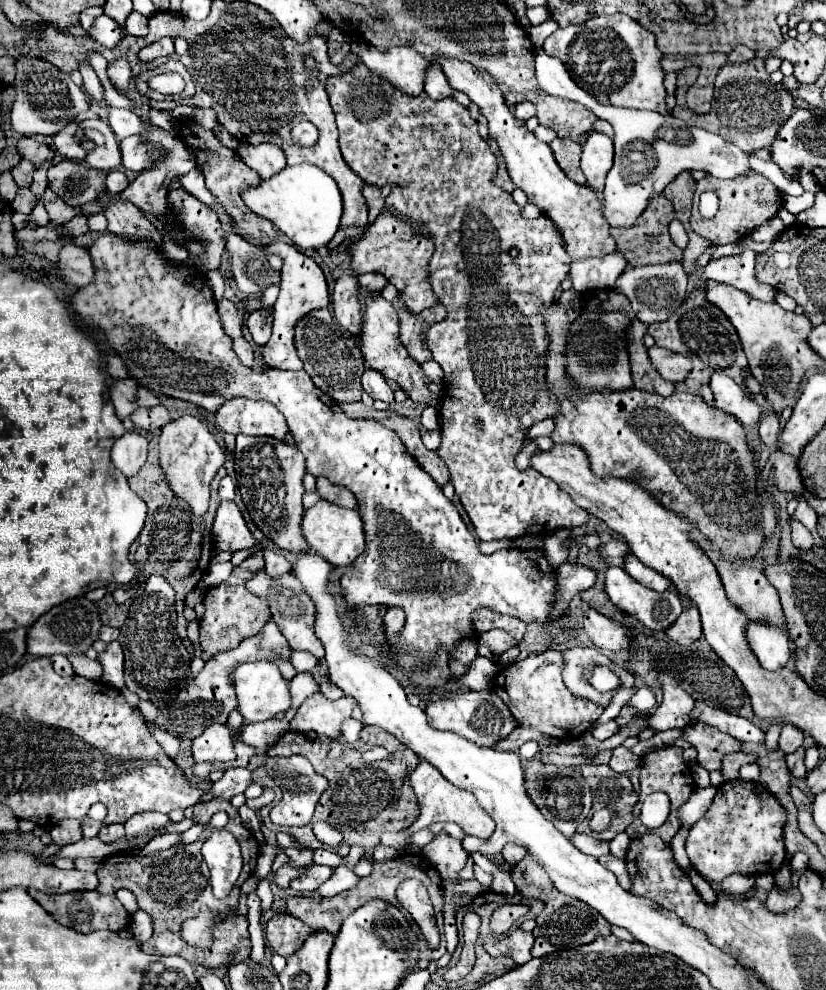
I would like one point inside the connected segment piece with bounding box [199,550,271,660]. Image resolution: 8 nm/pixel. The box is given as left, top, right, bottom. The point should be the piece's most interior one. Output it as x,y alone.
232,614

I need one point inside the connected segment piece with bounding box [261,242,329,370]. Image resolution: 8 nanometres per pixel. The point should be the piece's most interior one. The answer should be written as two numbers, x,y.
303,288

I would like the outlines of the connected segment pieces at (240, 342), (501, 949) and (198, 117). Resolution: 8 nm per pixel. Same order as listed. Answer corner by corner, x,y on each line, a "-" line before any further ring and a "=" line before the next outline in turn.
235,338
233,340
233,350
235,350
235,354
237,354
237,358
243,366
253,366
255,352
253,352
253,346
245,338
=
521,928
513,930
507,936
487,936
483,940
485,950
489,950
491,956
509,954
519,966
531,960
531,948
533,948
533,934
525,932
=
207,110
207,112
193,112
193,122
203,124
207,130
213,130
215,126
219,126
217,116
215,116
213,110

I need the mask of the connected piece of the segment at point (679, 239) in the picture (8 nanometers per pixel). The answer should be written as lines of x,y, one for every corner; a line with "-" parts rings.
679,220
671,222
669,232
671,232
671,240
673,240
675,246
679,246
679,248
687,246
687,232
685,232
685,228
683,228
683,224

